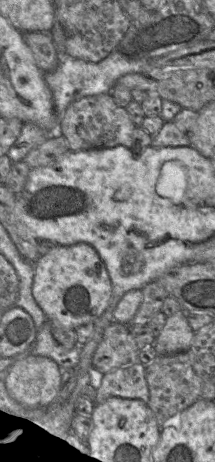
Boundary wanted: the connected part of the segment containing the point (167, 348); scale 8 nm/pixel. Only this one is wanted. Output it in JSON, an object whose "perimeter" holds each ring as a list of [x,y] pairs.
{"perimeter":[[[181,310],[167,318],[152,347],[158,355],[186,352],[191,346],[194,334],[187,322],[186,312]]]}

